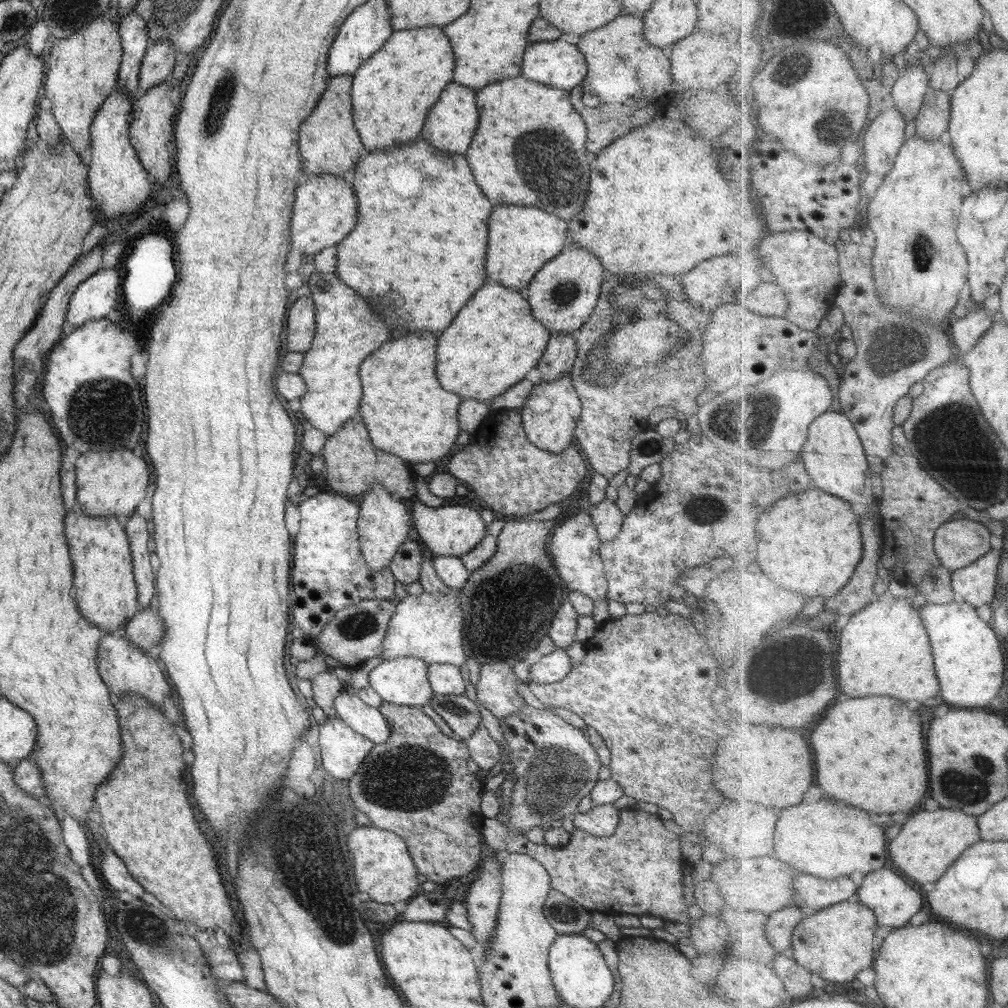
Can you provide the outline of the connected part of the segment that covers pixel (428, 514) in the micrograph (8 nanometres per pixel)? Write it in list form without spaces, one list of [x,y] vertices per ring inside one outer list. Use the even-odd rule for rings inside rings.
[[[420,501],[412,504],[412,526],[418,532],[422,546],[431,551],[433,556],[460,557],[474,550],[486,536],[486,524],[478,510],[461,505],[442,505],[438,508],[426,506]]]

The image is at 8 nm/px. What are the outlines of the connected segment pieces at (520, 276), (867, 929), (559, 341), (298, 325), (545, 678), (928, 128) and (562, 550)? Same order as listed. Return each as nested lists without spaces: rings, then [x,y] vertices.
[[[494,205],[488,220],[488,230],[488,278],[508,289],[525,293],[534,274],[564,250],[569,227],[566,221],[534,206]]]
[[[860,900],[812,912],[794,932],[793,956],[810,971],[820,975],[829,984],[854,982],[866,970],[873,968],[880,952],[876,952],[876,932],[880,928],[878,913]]]
[[[554,334],[544,350],[540,362],[537,364],[540,370],[540,382],[552,381],[571,372],[578,354],[574,334]]]
[[[300,297],[295,300],[286,316],[286,348],[292,352],[306,352],[312,346],[316,333],[312,297]]]
[[[556,649],[543,656],[539,662],[530,666],[531,678],[527,683],[555,684],[567,678],[573,662],[565,649]]]
[[[932,88],[916,120],[916,134],[928,140],[944,139],[950,130],[952,117],[953,93]]]
[[[578,512],[568,518],[562,525],[554,527],[548,542],[548,554],[554,559],[554,565],[558,574],[562,577],[569,590],[582,592],[592,598],[593,601],[606,599],[607,580],[600,557],[599,548],[601,540],[591,516],[585,512]]]

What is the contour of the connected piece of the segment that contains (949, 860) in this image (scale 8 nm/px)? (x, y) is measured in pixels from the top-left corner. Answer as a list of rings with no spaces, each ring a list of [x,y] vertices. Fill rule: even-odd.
[[[941,807],[913,814],[902,834],[891,841],[890,854],[904,874],[920,884],[938,883],[970,847],[983,840],[980,817]]]

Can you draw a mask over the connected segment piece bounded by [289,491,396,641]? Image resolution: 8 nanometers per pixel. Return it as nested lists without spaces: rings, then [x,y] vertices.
[[[319,492],[299,504],[300,529],[293,537],[292,568],[290,568],[291,622],[300,628],[307,640],[318,638],[324,626],[338,610],[362,600],[388,600],[394,596],[394,582],[389,567],[374,571],[360,551],[357,520],[359,504],[346,495]]]

